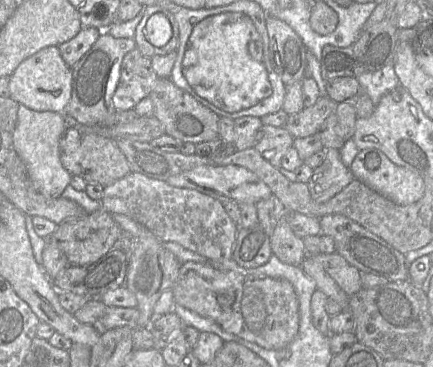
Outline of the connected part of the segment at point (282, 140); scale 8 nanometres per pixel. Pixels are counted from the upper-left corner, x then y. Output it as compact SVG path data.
M262 125L263 137L256 142L254 148L272 166L279 168L286 151L293 146L294 137L285 127Z

